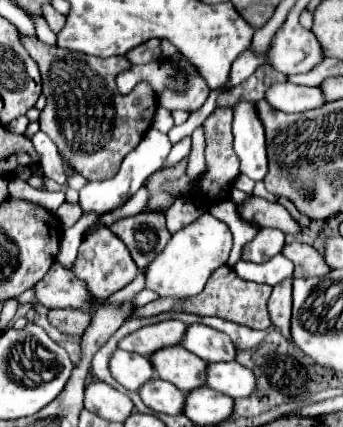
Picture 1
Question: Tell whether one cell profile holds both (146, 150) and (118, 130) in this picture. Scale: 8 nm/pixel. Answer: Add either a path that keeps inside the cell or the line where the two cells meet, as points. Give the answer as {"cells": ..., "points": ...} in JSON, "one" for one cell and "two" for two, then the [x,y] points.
{"cells":"two","points":[[113,175],[117,174],[121,163],[133,150],[133,147],[138,146],[144,136],[146,136],[146,133],[152,130]]}

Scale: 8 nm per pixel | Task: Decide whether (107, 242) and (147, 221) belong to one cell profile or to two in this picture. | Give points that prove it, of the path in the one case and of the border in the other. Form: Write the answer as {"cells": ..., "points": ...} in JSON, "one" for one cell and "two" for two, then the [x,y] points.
{"cells":"two","points":[[110,227],[110,230],[126,245],[133,261],[141,271]]}

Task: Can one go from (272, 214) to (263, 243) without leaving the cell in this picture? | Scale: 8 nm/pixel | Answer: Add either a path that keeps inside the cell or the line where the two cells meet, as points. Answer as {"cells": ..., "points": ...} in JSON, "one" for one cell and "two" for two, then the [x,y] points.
{"cells":"two","points":[[261,228],[278,228],[278,230],[282,230],[284,234],[287,234],[287,237],[289,239]]}

